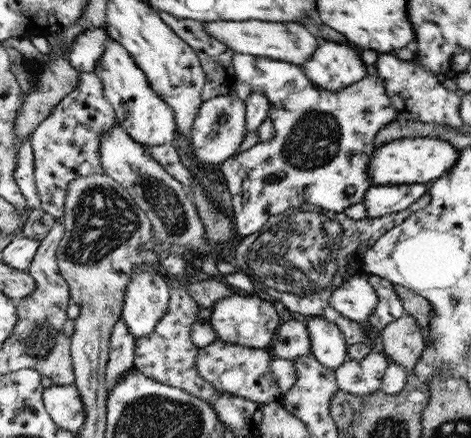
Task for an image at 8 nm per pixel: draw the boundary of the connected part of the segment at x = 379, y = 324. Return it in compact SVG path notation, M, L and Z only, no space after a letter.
M367 274L369 283L375 288L379 296L377 307L369 319L363 323L369 331L382 330L391 322L398 320L405 309L402 306L402 300L395 293L394 284L387 278L379 277L373 274Z

